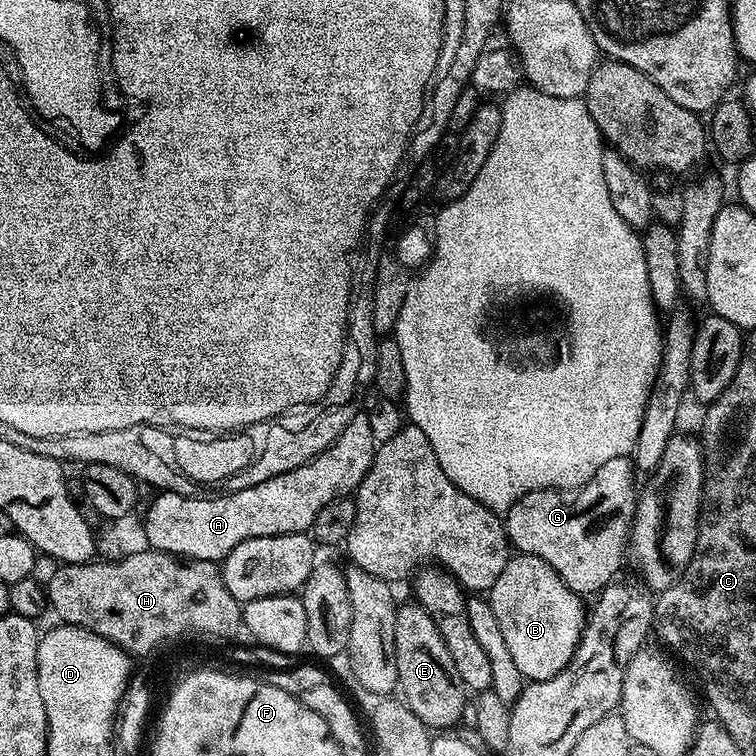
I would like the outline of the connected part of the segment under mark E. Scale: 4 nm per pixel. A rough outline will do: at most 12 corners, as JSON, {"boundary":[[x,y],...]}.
{"boundary":[[420,603],[394,618],[398,692],[429,730],[461,723],[466,689]]}

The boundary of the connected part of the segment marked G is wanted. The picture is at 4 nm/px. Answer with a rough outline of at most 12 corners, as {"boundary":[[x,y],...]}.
{"boundary":[[628,456],[503,517],[581,598],[617,579],[638,499]]}

